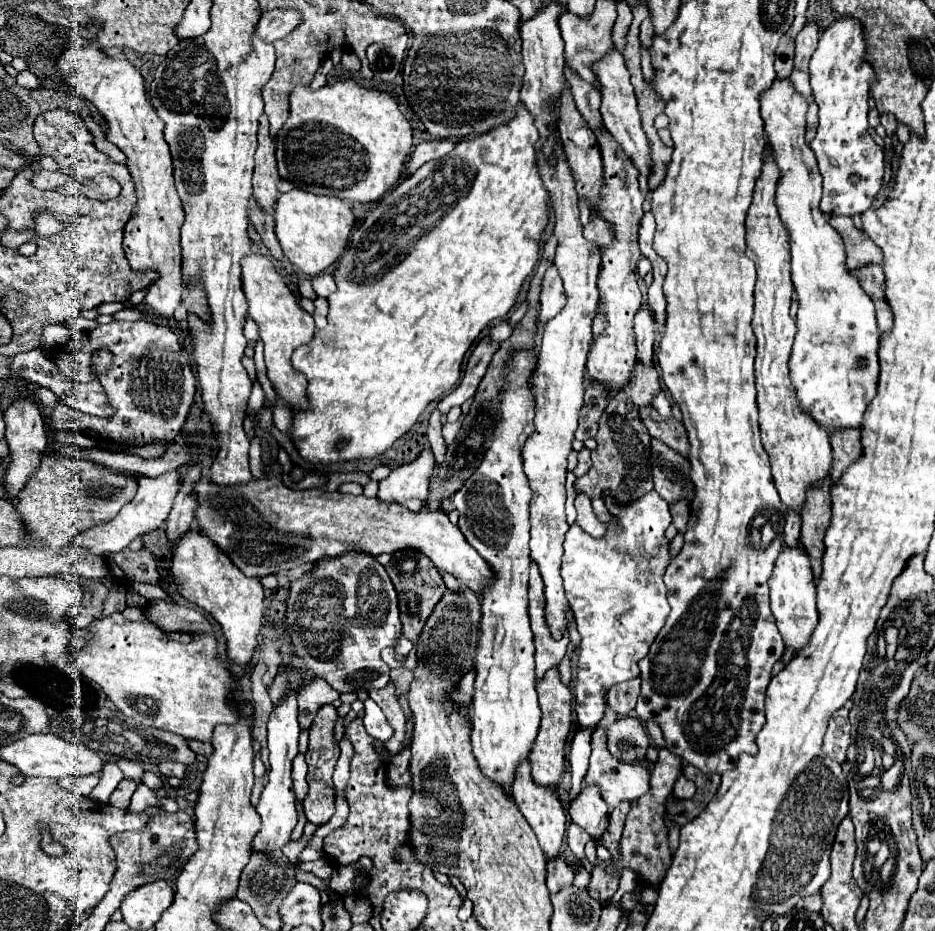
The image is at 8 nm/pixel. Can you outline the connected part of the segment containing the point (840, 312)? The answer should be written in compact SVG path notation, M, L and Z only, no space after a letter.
M774 79L772 87L760 93L762 119L764 129L768 133L768 141L774 153L774 161L782 171L780 185L776 189L776 205L782 221L790 231L790 249L792 249L792 283L800 301L800 309L796 315L798 335L794 341L792 357L790 357L790 377L796 387L796 399L800 405L812 413L812 417L832 435L832 431L844 427L860 427L866 405L876 395L876 379L878 379L878 345L880 331L876 323L874 303L858 285L858 279L846 269L844 245L824 215L818 211L820 203L820 173L816 171L816 157L812 149L804 141L806 131L806 109L808 101L802 93L798 93L790 79Z

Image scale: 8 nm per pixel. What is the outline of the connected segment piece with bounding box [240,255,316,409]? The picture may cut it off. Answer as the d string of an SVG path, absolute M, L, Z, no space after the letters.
M246 255L240 261L242 289L248 301L248 317L258 325L260 339L264 343L264 361L268 369L268 379L272 381L280 399L284 399L292 409L306 407L304 403L304 377L296 375L290 365L290 355L296 347L308 343L316 331L312 315L308 315L298 303L296 295L288 289L282 275L274 269L274 263L266 255Z

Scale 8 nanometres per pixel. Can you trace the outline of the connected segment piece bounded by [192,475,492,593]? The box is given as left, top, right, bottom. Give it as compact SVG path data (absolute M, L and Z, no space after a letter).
M274 475L228 487L202 477L194 485L192 495L196 495L198 501L198 509L194 513L198 523L196 529L210 537L246 577L258 579L276 575L298 565L314 563L322 557L338 557L348 551L380 555L400 551L400 547L412 547L428 555L436 567L452 573L458 583L472 587L476 593L492 581L488 563L480 559L458 527L452 525L446 513L440 511L430 513L422 509L412 513L402 507L384 507L376 497L368 499L364 495L356 497L340 491L294 491Z

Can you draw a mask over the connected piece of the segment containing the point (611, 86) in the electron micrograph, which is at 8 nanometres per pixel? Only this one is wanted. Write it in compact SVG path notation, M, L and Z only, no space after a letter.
M610 51L608 55L604 55L602 59L598 59L592 65L592 71L598 79L600 85L600 93L602 93L602 105L600 105L600 115L604 121L604 127L616 137L620 139L624 151L628 153L628 157L632 159L632 163L638 167L640 171L640 187L644 187L644 197L650 197L648 191L648 165L650 165L650 151L648 151L648 139L644 135L642 123L640 123L640 113L636 109L636 95L632 91L630 85L630 73L624 65L624 59L620 55L620 51Z

